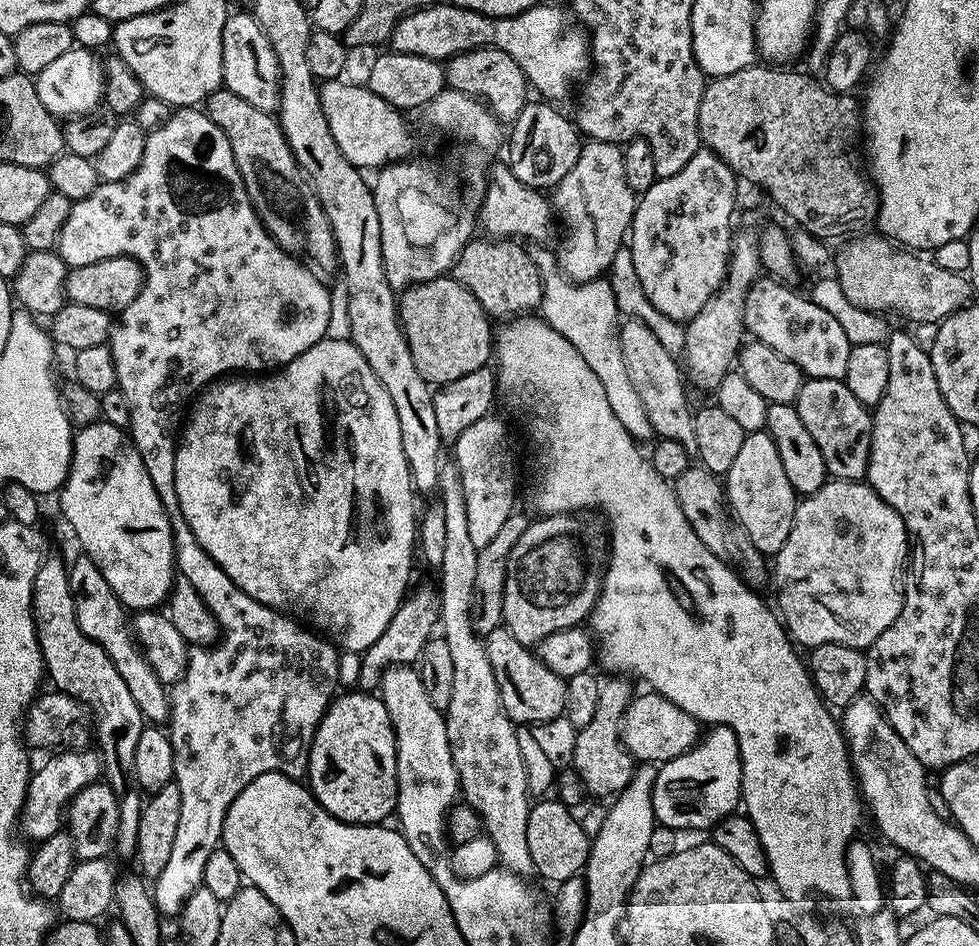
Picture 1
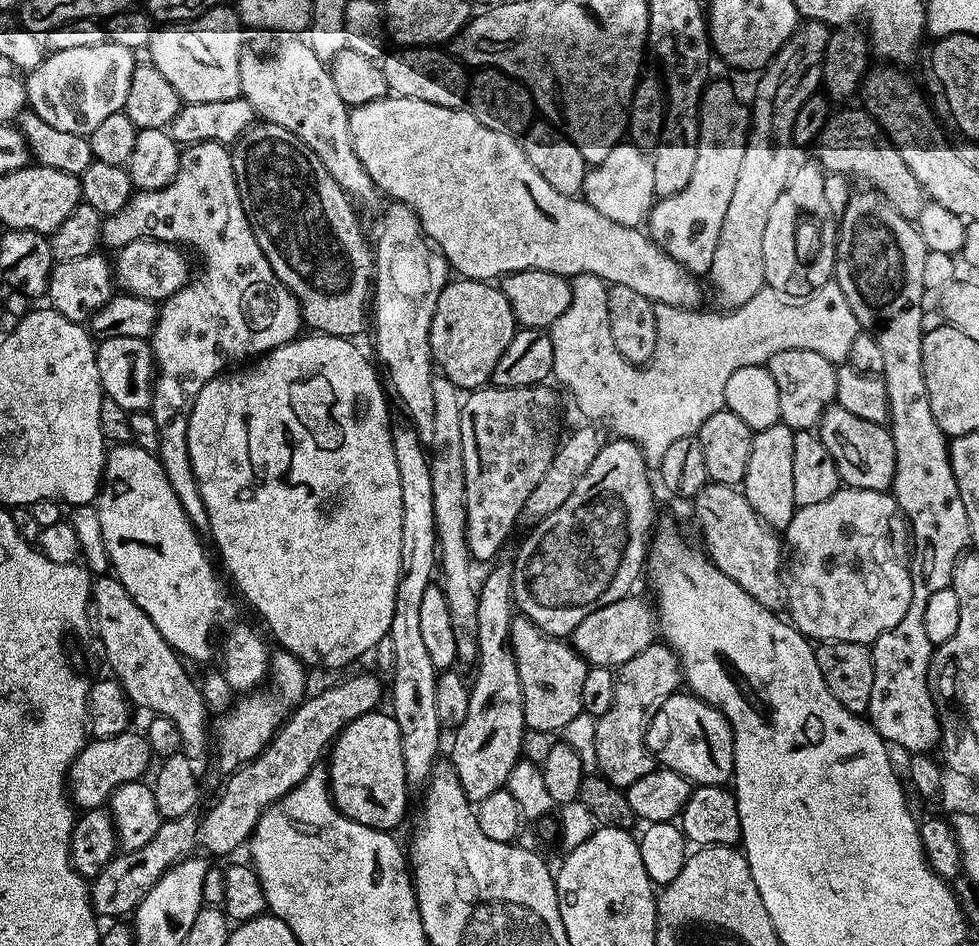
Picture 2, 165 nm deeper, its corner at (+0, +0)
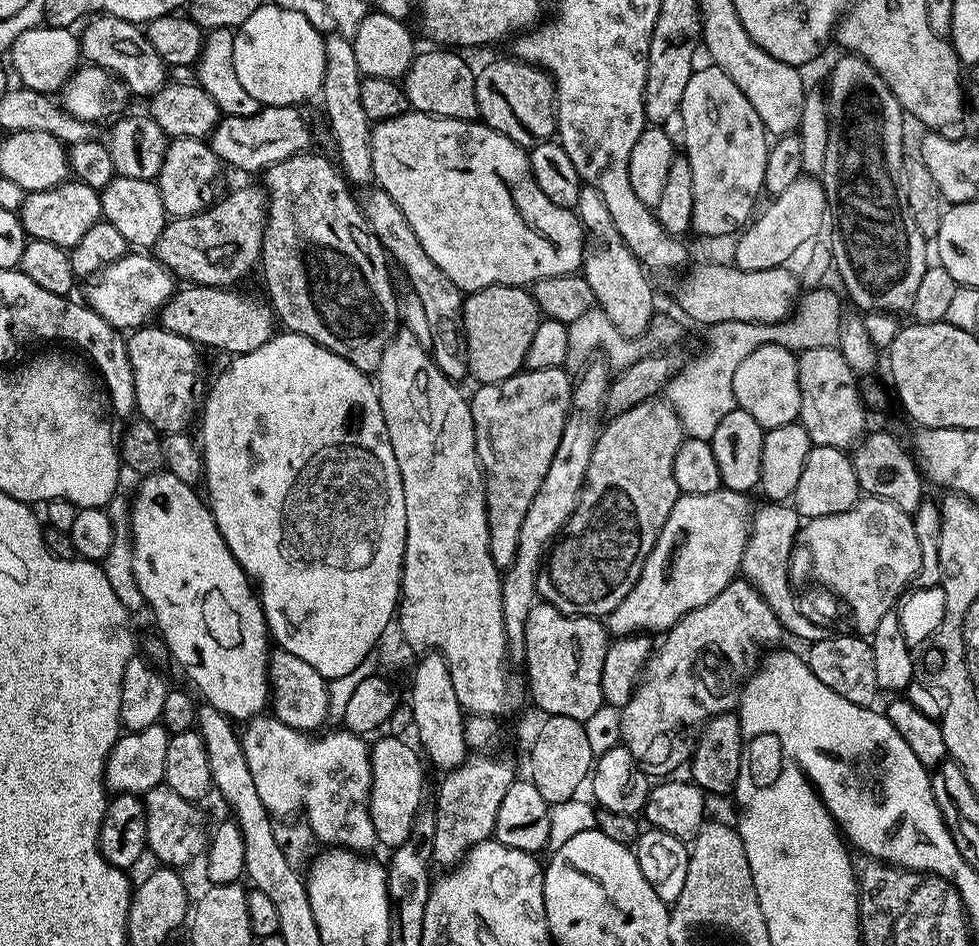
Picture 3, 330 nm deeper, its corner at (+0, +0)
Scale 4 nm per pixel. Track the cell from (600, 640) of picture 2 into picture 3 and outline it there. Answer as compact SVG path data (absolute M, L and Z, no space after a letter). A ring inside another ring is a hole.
M726 487L714 490L714 494L680 495L674 502L674 510L670 510L670 518L662 526L646 562L642 566L642 574L638 582L634 582L634 590L614 606L614 610L606 617L606 627L613 637L634 636L637 634L667 633L690 610L698 610L706 606L706 602L714 602L730 582L741 575L740 563L746 550L748 529L752 527L754 504L743 492L735 492Z

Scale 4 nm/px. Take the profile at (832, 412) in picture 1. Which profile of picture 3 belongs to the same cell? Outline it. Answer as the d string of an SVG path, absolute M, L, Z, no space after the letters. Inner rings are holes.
M869 431L864 439L855 445L854 451L851 453L851 458L852 465L854 466L854 474L858 474L861 493L894 502L894 506L898 506L898 510L909 514L916 512L918 506L925 503L924 487L926 487L926 481L918 467L917 461L905 448L905 445L903 448L890 433Z

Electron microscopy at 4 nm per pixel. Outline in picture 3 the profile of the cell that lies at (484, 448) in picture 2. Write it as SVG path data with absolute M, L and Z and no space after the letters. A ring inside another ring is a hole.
M564 368L521 370L502 382L479 385L475 389L477 392L471 393L470 396L476 449L486 486L490 556L494 558L494 566L501 570L509 568L514 562L514 554L518 554L518 534L522 530L526 510L530 510L530 502L534 502L534 494L538 494L538 486L542 486L546 470L550 470L550 461L554 459L554 450L558 450L558 441L562 438L562 430L566 426L566 418L572 408L574 380L566 373Z

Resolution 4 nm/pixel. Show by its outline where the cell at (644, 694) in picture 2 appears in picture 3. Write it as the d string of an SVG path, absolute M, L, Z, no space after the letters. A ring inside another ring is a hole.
M743 578L732 580L730 586L726 586L726 590L718 594L718 598L714 598L714 602L706 602L706 606L698 610L690 610L690 614L683 616L675 626L668 629L661 644L659 641L630 702L619 709L619 743L653 777L664 778L675 773L672 772L675 768L680 768L683 764L685 767L691 761L694 751L694 732L691 732L691 728L699 730L714 717L733 711L739 705L744 681L756 671L762 653L775 649L779 645L776 643L785 639L785 636L784 628L778 622L774 610L766 606L766 598L758 594L754 585Z

